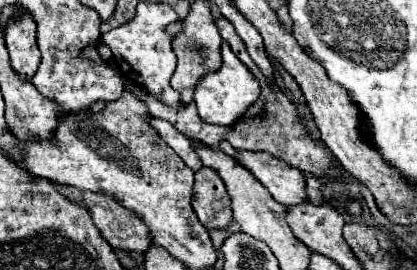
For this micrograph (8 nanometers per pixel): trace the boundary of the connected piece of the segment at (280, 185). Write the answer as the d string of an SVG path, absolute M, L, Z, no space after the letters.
M238 152L240 162L248 168L276 202L298 206L306 202L306 178L298 168L266 154L266 152Z

